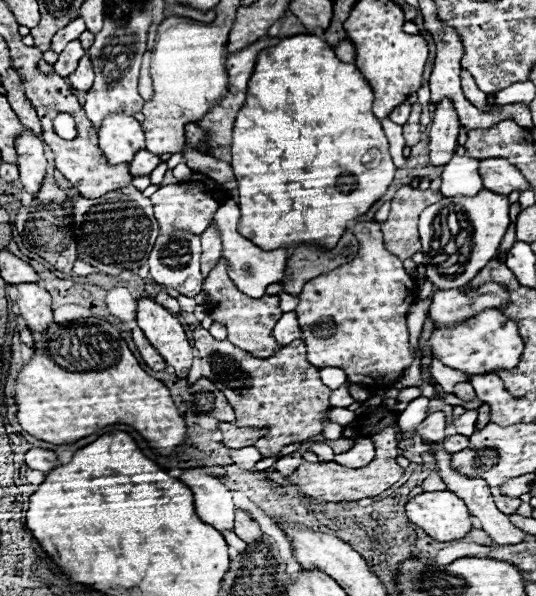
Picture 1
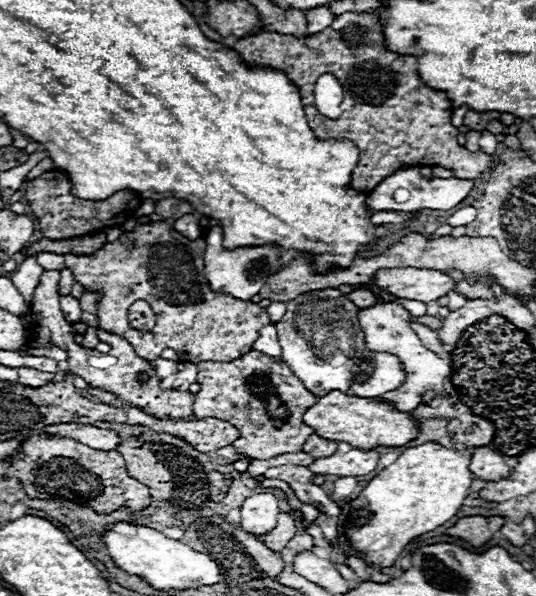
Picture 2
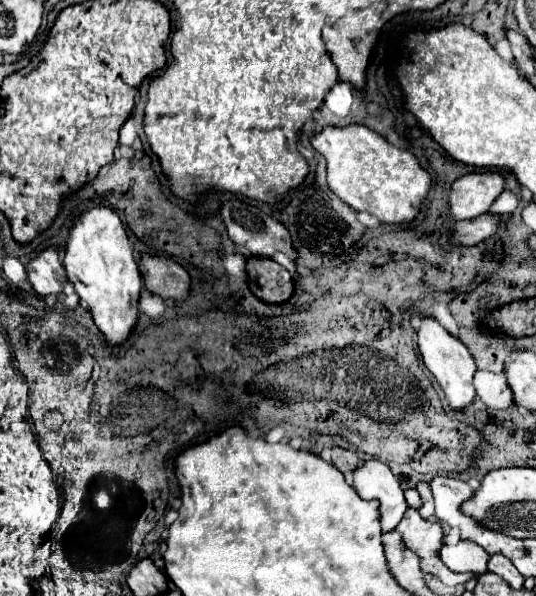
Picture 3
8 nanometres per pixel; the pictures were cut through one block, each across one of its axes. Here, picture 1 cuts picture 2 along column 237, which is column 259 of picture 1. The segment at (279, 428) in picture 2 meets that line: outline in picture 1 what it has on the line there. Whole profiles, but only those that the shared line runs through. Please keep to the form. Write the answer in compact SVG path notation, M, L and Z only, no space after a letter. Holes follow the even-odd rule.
M196 328L194 346L202 358L202 374L210 378L228 398L236 412L234 424L268 428L268 434L254 446L264 458L278 456L288 444L306 442L322 432L322 412L330 408L330 388L320 382L318 368L306 360L306 344L294 340L282 348L276 356L258 360L228 340L214 340L208 330Z

